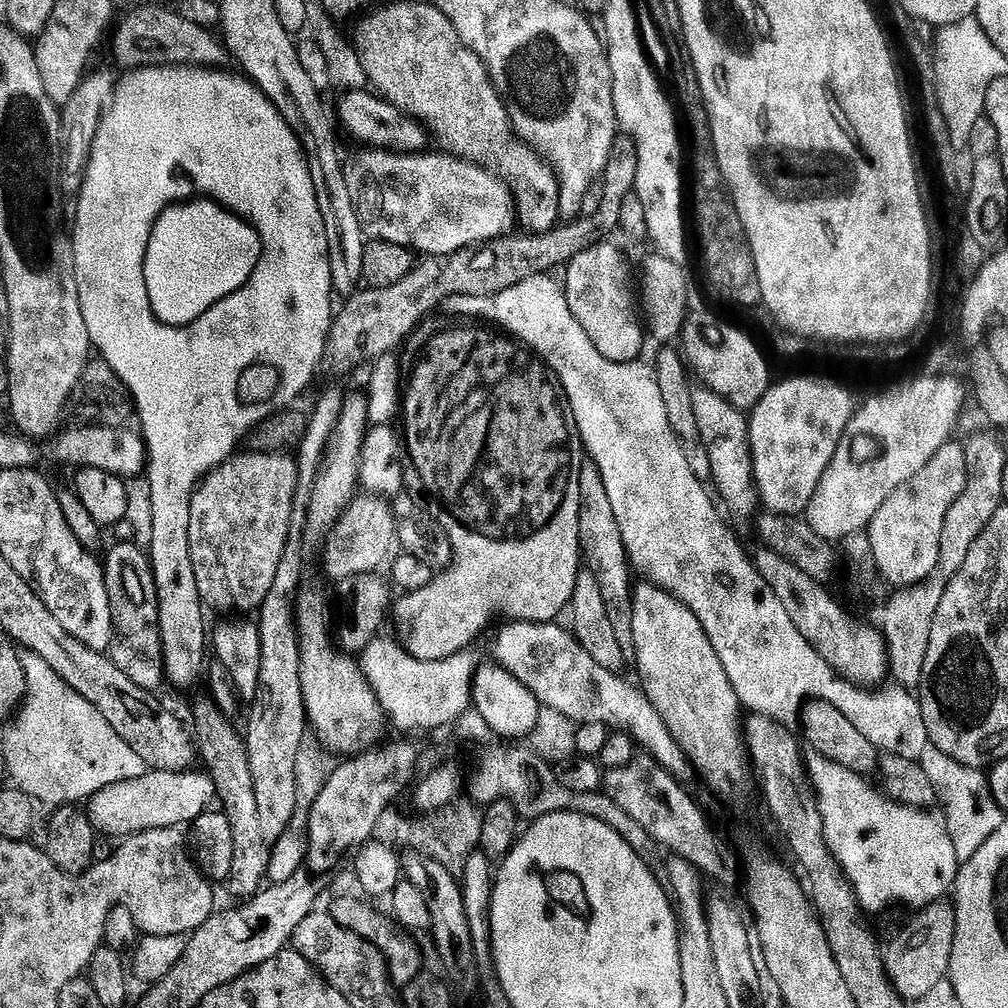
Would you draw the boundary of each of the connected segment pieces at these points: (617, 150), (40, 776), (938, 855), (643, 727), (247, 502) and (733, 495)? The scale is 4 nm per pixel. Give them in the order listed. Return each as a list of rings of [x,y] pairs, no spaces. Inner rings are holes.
[[[617,143],[604,168],[604,197],[593,216],[584,216],[573,224],[561,223],[551,232],[522,234],[522,237],[509,235],[487,244],[463,248],[448,256],[430,256],[421,259],[421,264],[419,261],[402,282],[386,286],[386,290],[365,287],[349,295],[344,309],[341,312],[339,309],[332,317],[330,339],[324,347],[326,364],[328,362],[336,372],[348,372],[367,360],[379,361],[381,356],[395,353],[395,348],[447,300],[455,296],[464,300],[497,296],[502,290],[510,290],[510,286],[518,286],[518,282],[526,282],[526,278],[547,276],[555,273],[555,268],[563,269],[578,254],[607,241],[611,232],[617,231],[622,206],[634,192],[636,170],[635,149],[629,143]]]
[[[29,655],[27,659],[22,664],[26,691],[18,711],[11,717],[12,725],[4,732],[2,748],[11,783],[17,789],[23,791],[37,805],[49,804],[49,809],[55,810],[87,802],[94,794],[98,794],[98,790],[114,786],[118,782],[142,778],[149,771],[142,758],[138,758],[138,754],[134,754],[134,750],[130,750],[130,746],[126,746],[126,742],[122,742],[122,738],[114,734],[114,726],[110,726],[110,722],[106,722],[106,718],[102,718],[102,714],[98,714],[94,705],[86,702],[86,698],[82,698],[78,690],[58,678],[58,674],[49,672],[42,658]]]
[[[817,759],[814,764],[816,765],[811,765],[810,768],[810,779],[812,790],[820,804],[824,837],[828,848],[856,891],[860,907],[865,913],[884,912],[895,904],[905,904],[911,910],[919,910],[928,904],[943,901],[947,897],[944,895],[953,891],[962,863],[955,856],[953,843],[937,817],[935,820],[927,811],[895,804],[883,791],[875,787],[872,789],[863,775],[857,775],[848,768],[822,759]]]
[[[508,622],[503,625],[504,628],[496,636],[496,660],[499,667],[504,668],[522,686],[526,686],[536,695],[537,700],[545,708],[558,710],[559,714],[566,718],[586,723],[602,723],[609,729],[619,730],[627,734],[647,755],[662,768],[669,770],[675,769],[676,756],[678,760],[678,749],[672,735],[654,710],[651,702],[644,696],[643,691],[631,688],[628,684],[623,684],[616,676],[607,676],[605,669],[594,663],[590,654],[582,650],[582,646],[577,642],[575,635],[564,628],[559,628],[559,623],[551,624],[522,624],[519,622]]]
[[[287,451],[251,452],[233,455],[200,481],[192,494],[188,522],[188,557],[194,566],[198,594],[205,607],[224,614],[252,614],[260,609],[274,574],[282,562],[292,528],[292,507],[296,504],[296,487],[301,487],[299,466]]]
[[[700,390],[700,393],[697,391],[693,395],[693,408],[694,418],[697,419],[698,440],[708,452],[712,471],[711,483],[716,484],[715,495],[718,500],[720,495],[719,503],[725,509],[728,507],[734,515],[751,521],[757,515],[758,493],[756,477],[752,475],[752,447],[748,441],[749,417],[732,404],[725,403],[720,396],[706,390]]]

